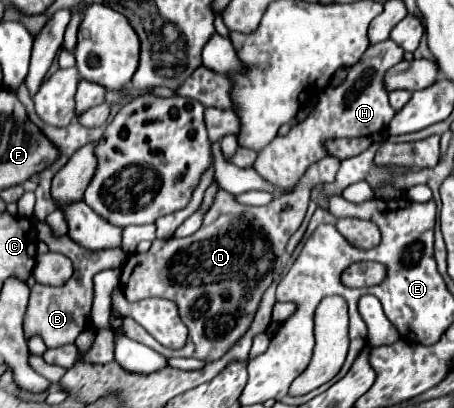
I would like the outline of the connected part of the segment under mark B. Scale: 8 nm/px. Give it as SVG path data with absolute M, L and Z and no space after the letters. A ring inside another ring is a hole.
M44 221L36 225L40 241L44 241L50 251L66 255L74 263L74 273L72 277L58 287L52 285L42 285L36 283L30 291L30 303L24 315L24 337L32 339L34 335L42 337L46 347L62 347L68 343L74 343L76 337L90 327L90 317L92 317L92 301L94 301L94 275L104 269L114 269L122 267L122 251L120 249L110 249L110 251L88 251L82 249L78 243L70 241L68 235L64 237L52 237L50 229Z

